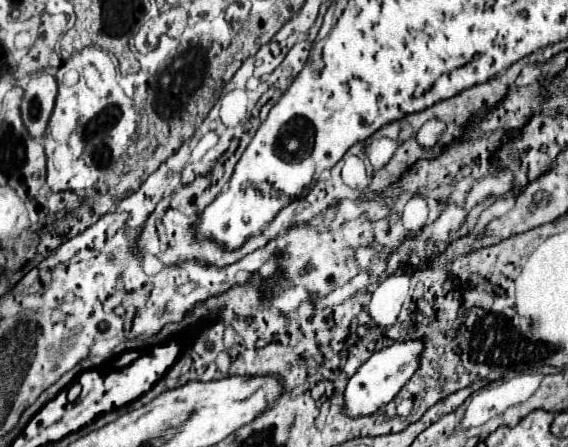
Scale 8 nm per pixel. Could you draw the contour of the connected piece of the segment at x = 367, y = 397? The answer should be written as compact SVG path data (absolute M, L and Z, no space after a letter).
M404 340L404 342L394 342L388 348L382 348L374 352L360 368L358 372L348 380L344 398L346 398L346 408L348 416L368 416L388 404L402 388L404 384L414 376L414 372L420 366L420 356L424 352L424 340Z

